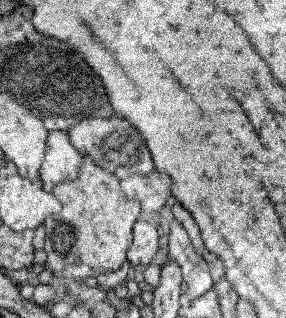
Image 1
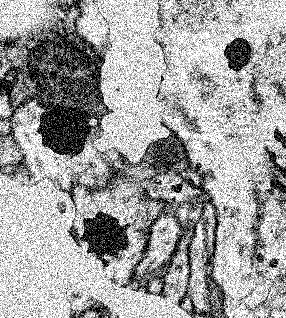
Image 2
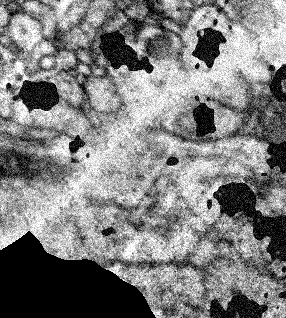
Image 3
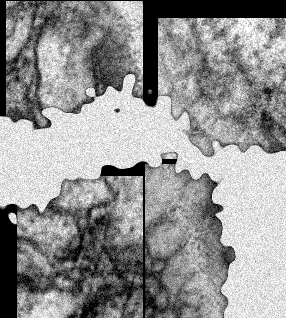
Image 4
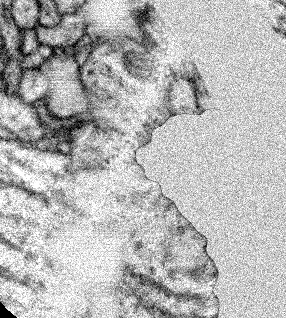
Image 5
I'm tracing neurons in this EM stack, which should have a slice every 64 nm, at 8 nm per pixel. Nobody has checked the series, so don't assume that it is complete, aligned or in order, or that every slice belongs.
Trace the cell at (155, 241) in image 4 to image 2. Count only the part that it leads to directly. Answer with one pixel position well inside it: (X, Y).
(166, 233)

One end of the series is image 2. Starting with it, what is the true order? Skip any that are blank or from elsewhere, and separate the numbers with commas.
2, 1, 5, 3, 4

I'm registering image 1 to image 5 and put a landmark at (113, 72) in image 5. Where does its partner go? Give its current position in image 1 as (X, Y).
(93, 239)

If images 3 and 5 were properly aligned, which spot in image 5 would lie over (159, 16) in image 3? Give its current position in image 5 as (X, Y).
(146, 42)

